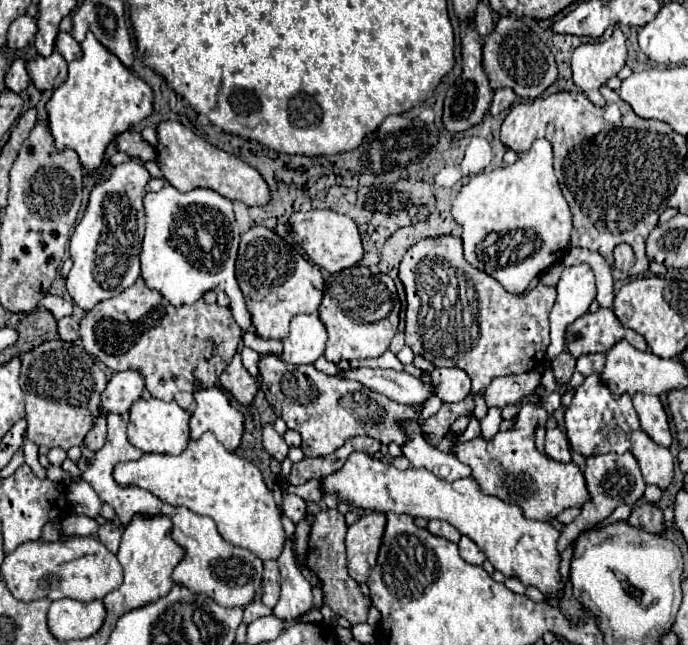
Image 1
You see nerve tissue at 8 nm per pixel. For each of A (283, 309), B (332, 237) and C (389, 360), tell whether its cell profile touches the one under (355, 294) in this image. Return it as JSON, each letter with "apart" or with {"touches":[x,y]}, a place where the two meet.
{"A":{"touches":[323,293]},"B":{"touches":[341,270]},"C":{"touches":[369,358]}}

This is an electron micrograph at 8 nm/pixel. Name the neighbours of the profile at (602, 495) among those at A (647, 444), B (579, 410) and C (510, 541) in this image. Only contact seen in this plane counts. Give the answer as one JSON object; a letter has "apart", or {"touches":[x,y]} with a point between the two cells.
{"A":{"touches":[638,466]},"B":{"touches":[608,453]},"C":{"touches":[557,541]}}

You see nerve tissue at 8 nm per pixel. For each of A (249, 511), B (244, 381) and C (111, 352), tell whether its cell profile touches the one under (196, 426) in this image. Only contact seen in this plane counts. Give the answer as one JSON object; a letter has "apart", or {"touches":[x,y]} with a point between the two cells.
{"A":{"touches":[216,438]},"B":{"touches":[225,391]},"C":{"touches":[193,394]}}

